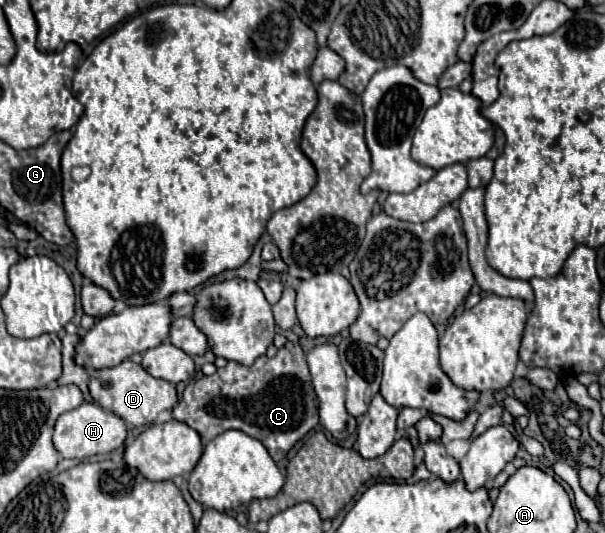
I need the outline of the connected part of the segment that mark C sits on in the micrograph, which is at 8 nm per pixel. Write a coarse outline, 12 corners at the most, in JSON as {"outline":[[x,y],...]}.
{"outline":[[306,354],[190,382],[172,416],[278,462],[318,424]]}

